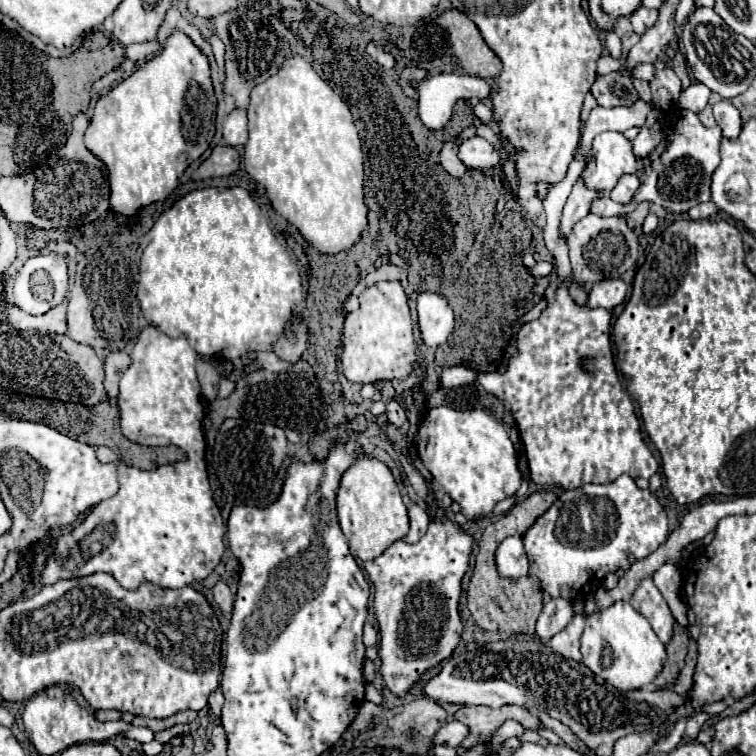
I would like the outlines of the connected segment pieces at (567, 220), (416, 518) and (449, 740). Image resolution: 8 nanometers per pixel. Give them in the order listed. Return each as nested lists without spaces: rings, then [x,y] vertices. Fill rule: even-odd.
[[[581,179],[575,183],[567,203],[565,203],[565,209],[563,209],[563,215],[561,215],[561,227],[559,227],[559,233],[563,239],[567,239],[573,231],[573,225],[583,219],[587,213],[589,213],[589,205],[591,201],[597,197],[597,191],[589,191],[583,187]]]
[[[413,503],[409,507],[409,519],[411,519],[411,529],[409,529],[405,541],[407,543],[415,543],[417,539],[421,539],[421,535],[425,535],[427,525],[429,525],[429,515],[427,515],[427,511],[421,505]]]
[[[447,721],[435,735],[435,743],[437,745],[449,745],[453,749],[457,749],[461,745],[461,741],[469,735],[469,727],[461,721]]]

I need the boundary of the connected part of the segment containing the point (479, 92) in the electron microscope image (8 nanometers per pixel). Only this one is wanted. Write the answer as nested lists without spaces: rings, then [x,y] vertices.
[[[439,73],[423,79],[417,87],[417,93],[419,93],[419,119],[429,129],[441,129],[449,121],[453,103],[457,99],[479,97],[483,101],[493,93],[493,87],[481,77]]]

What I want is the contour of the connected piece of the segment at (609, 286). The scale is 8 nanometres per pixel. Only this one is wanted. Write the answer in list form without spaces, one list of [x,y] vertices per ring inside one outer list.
[[[609,279],[605,283],[595,283],[589,289],[589,303],[587,305],[591,309],[603,307],[603,309],[611,311],[625,301],[625,295],[627,295],[627,285],[621,279]]]

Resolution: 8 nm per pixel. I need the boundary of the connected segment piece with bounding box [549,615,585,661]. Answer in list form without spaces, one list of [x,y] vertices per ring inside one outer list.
[[[575,615],[573,621],[563,631],[559,631],[553,639],[549,639],[549,647],[553,647],[557,653],[561,653],[567,659],[581,661],[579,637],[581,637],[583,627],[585,627],[585,617],[583,615]]]

